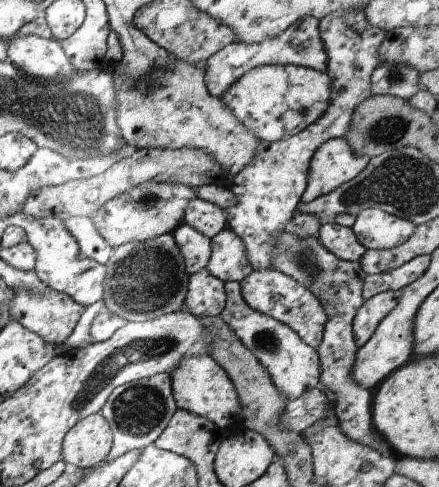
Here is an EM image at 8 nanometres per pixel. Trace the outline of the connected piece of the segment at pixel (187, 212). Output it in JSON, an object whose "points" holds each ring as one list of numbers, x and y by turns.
{"points":[[194,198,183,211,183,223,191,225,196,231,212,239,227,227,227,214,213,203]]}

